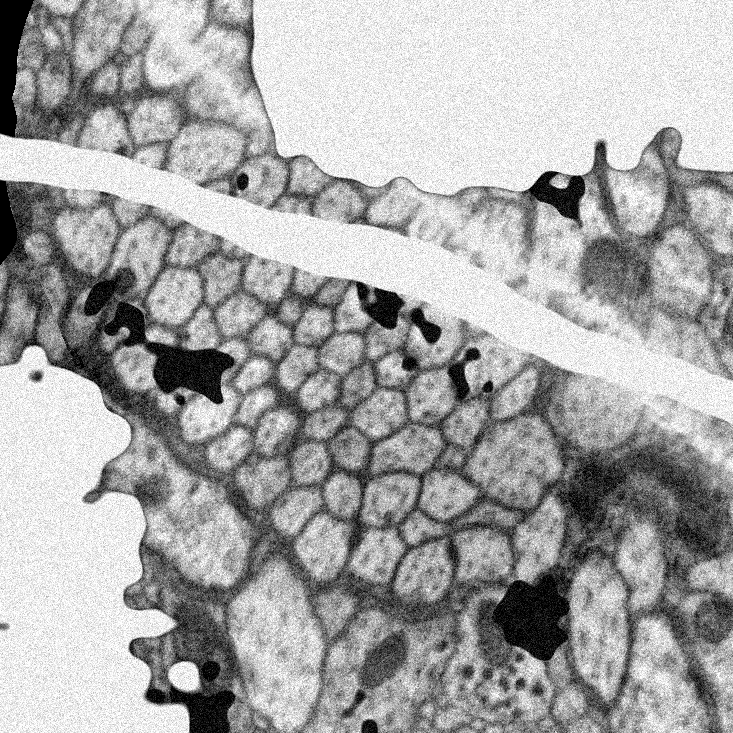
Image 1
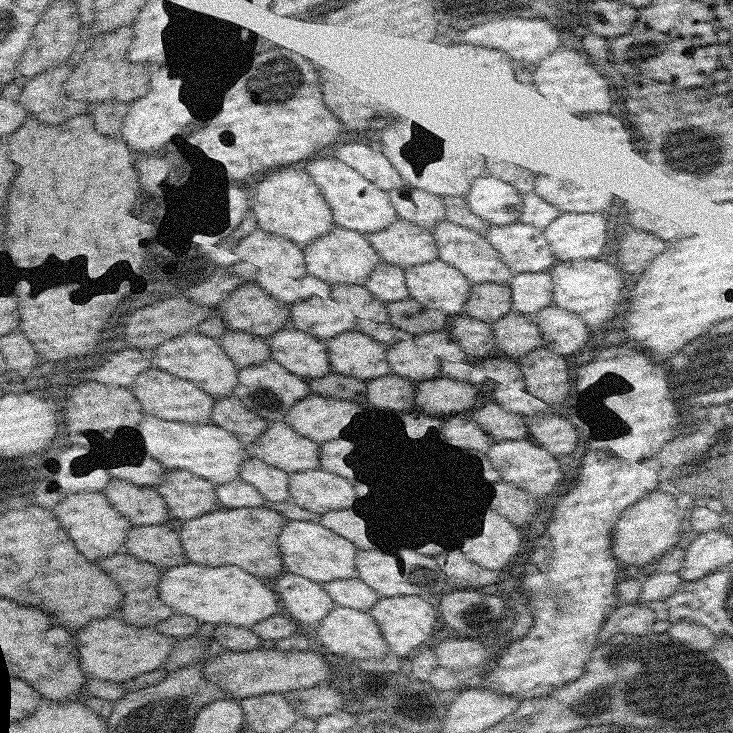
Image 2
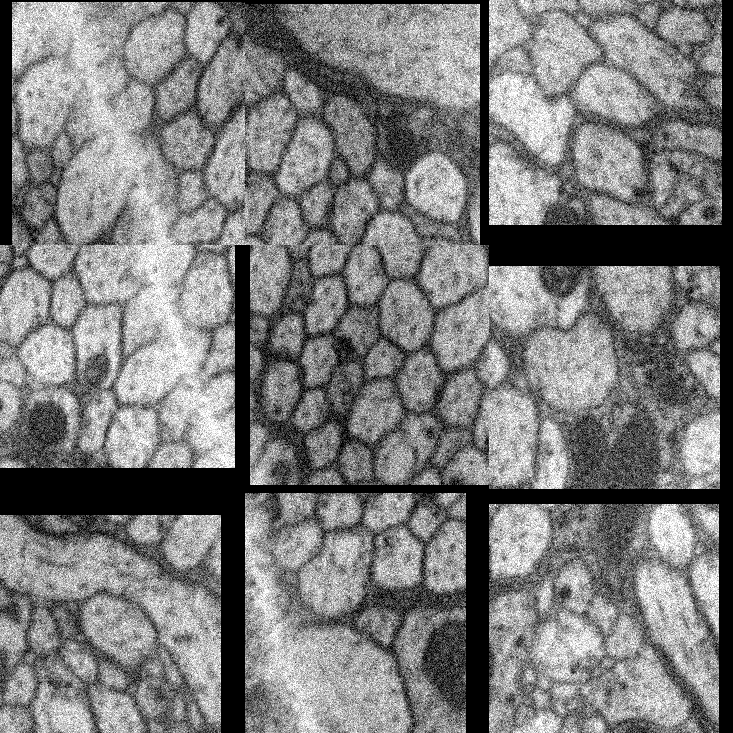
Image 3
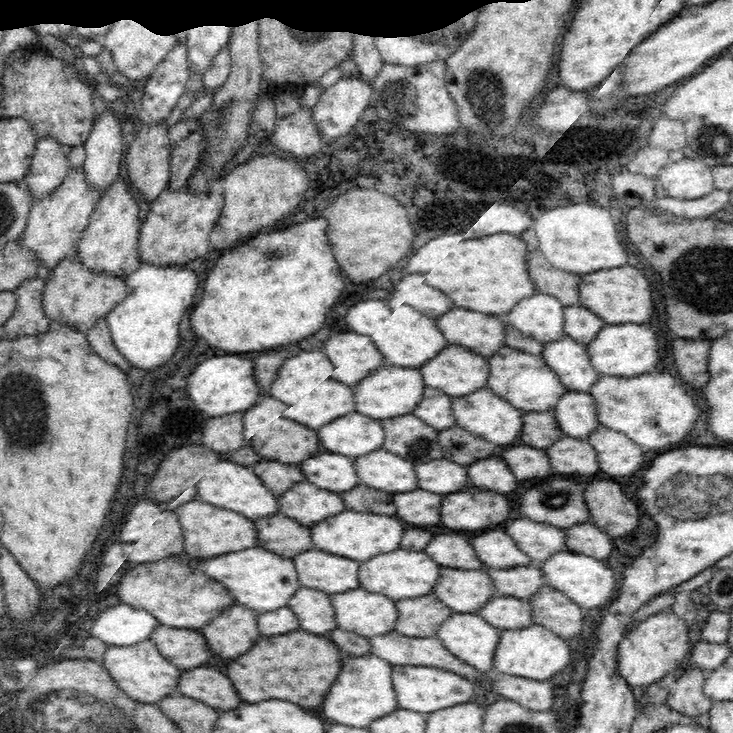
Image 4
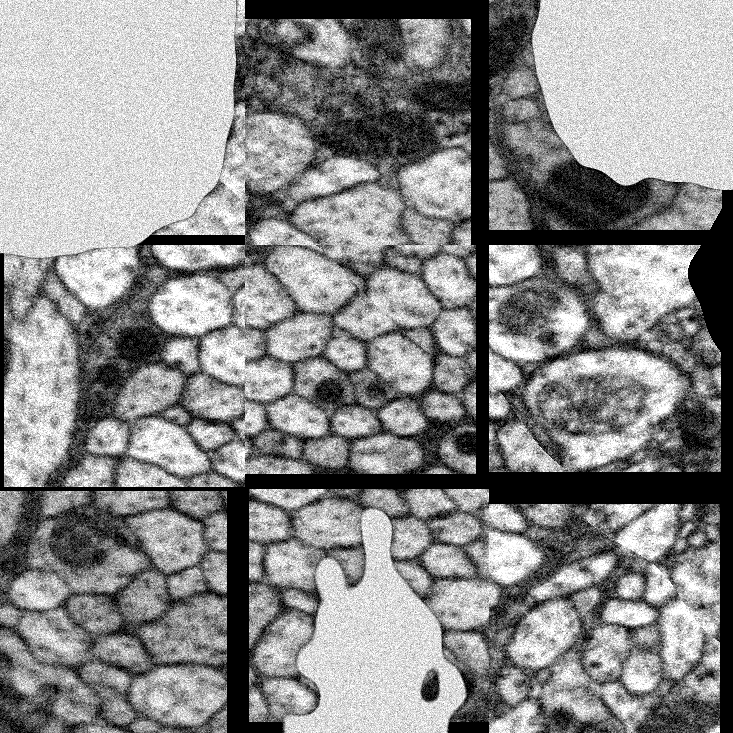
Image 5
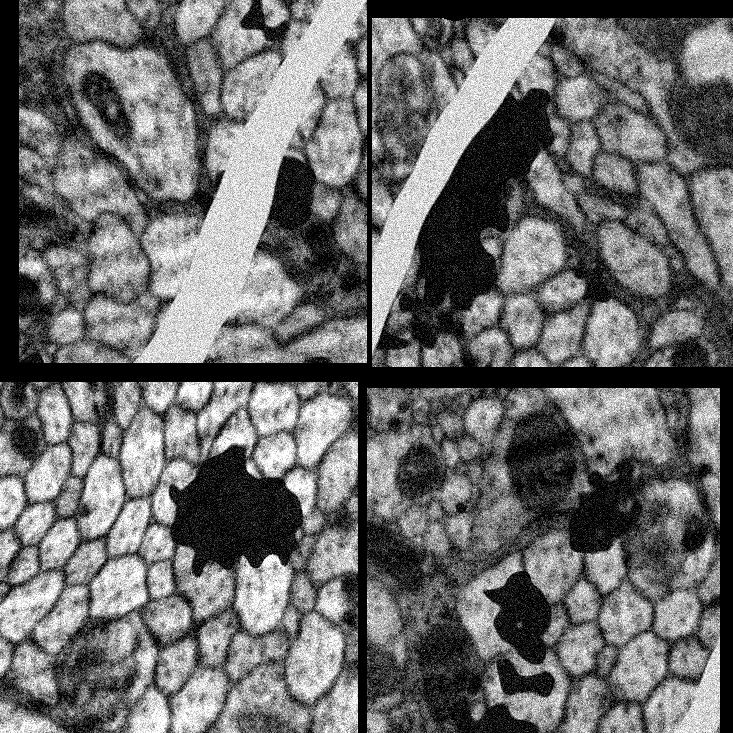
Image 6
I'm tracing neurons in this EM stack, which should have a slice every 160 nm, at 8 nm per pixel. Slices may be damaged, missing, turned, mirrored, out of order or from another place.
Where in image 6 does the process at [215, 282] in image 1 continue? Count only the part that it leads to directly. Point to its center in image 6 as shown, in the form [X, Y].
[180, 439]

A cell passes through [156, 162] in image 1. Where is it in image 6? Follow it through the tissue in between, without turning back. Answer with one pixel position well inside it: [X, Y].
[276, 454]

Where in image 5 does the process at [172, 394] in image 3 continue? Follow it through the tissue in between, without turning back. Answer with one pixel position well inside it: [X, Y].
[440, 560]

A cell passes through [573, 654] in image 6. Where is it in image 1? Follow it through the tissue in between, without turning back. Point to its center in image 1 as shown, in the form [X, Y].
[445, 494]

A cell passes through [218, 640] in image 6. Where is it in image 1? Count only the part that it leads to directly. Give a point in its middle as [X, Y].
[235, 3]

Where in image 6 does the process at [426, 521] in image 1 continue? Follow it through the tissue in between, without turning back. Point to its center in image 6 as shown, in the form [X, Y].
[583, 601]

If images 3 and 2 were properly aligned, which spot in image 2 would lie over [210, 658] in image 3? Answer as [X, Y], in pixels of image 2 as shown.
[640, 439]

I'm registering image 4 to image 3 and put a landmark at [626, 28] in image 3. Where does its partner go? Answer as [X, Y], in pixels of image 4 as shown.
[56, 210]

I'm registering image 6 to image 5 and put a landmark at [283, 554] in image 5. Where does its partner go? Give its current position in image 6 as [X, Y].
[158, 515]

